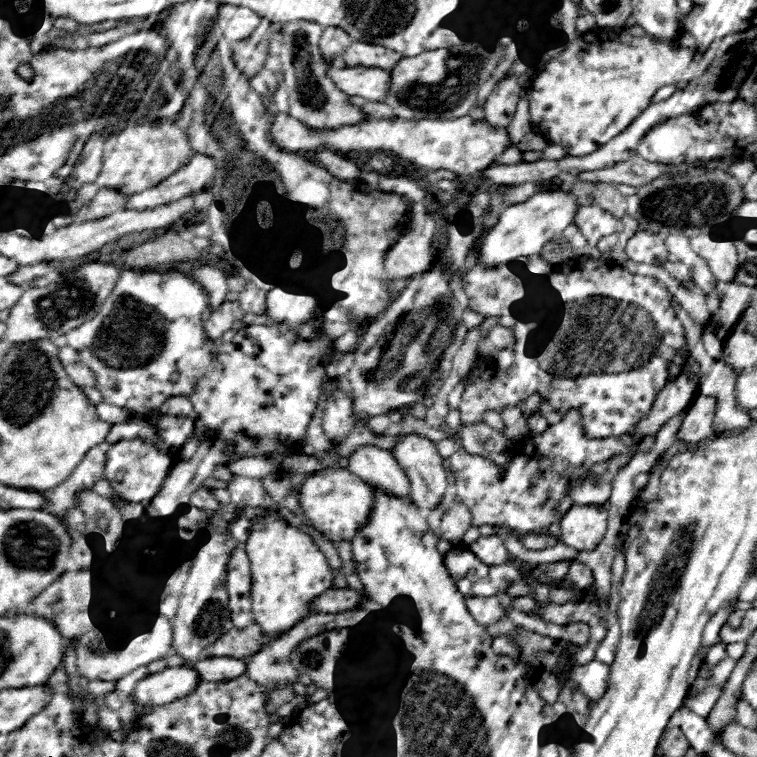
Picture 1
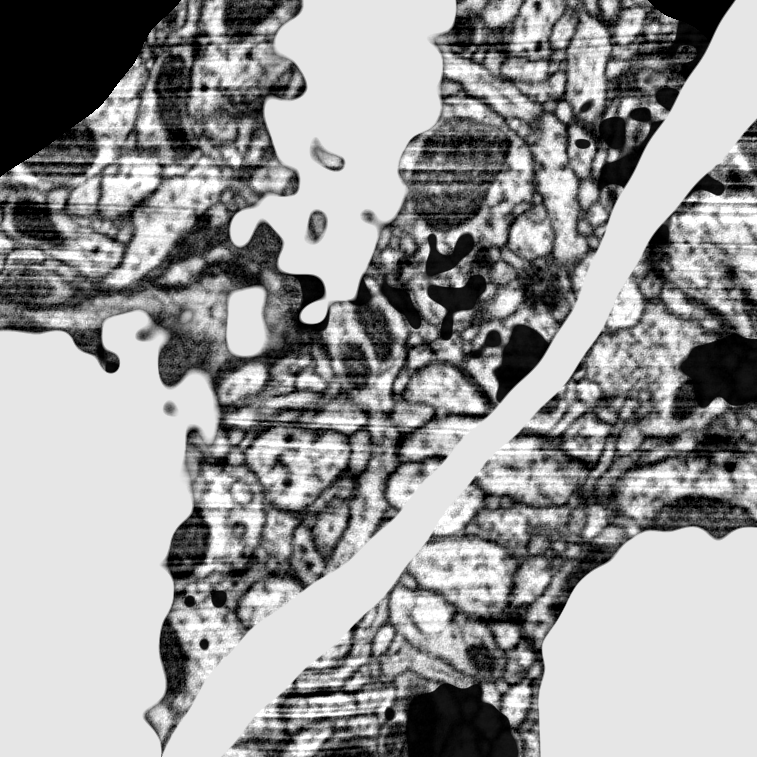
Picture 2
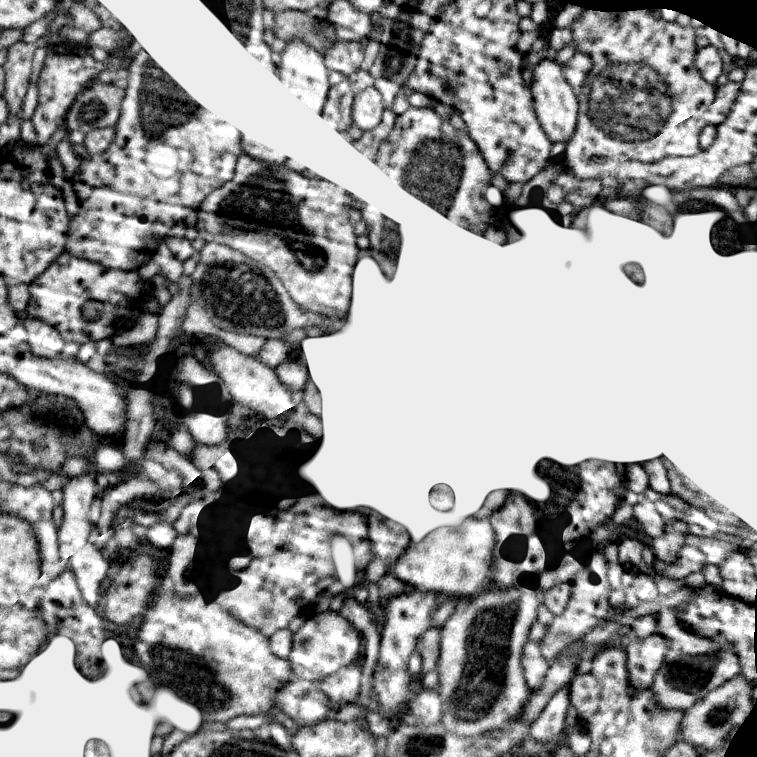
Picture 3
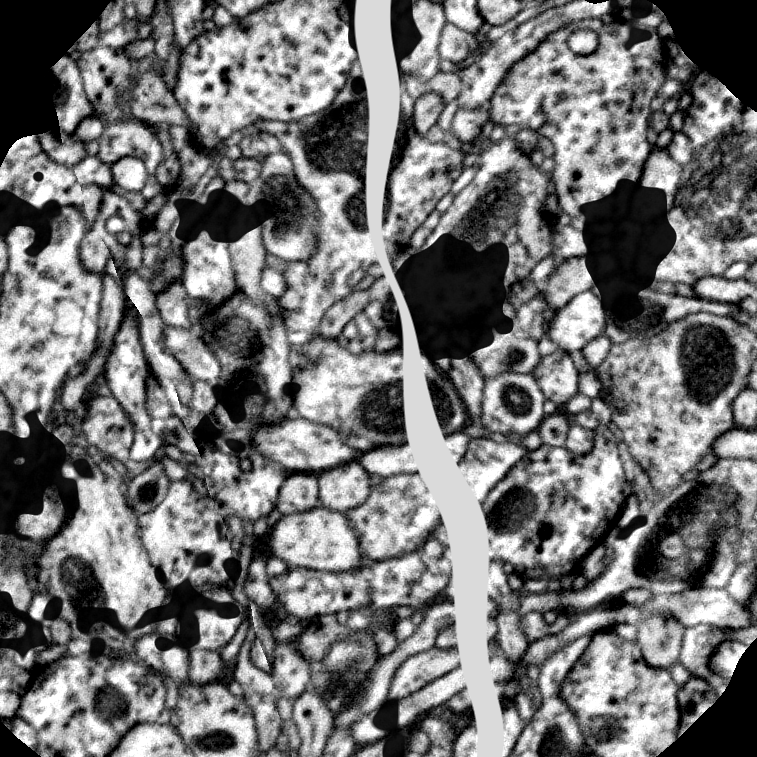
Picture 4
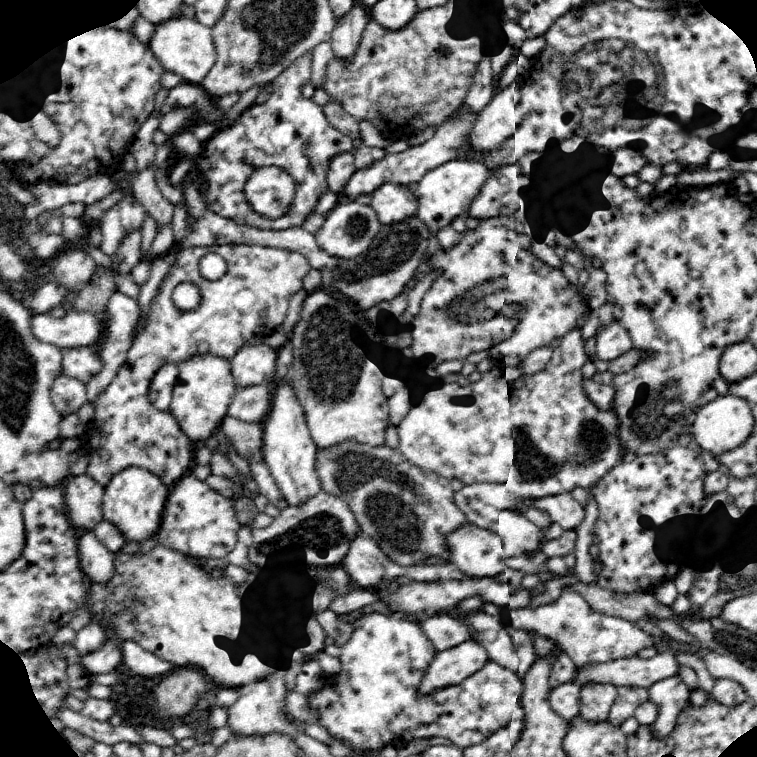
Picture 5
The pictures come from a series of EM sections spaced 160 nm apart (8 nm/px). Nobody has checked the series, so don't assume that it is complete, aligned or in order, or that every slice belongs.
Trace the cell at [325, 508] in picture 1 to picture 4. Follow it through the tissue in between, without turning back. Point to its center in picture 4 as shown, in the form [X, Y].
[344, 488]

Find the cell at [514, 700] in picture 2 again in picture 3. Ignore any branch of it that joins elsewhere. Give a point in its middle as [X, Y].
[546, 728]

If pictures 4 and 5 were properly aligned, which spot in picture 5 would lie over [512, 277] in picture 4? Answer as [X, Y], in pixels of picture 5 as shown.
[484, 246]

